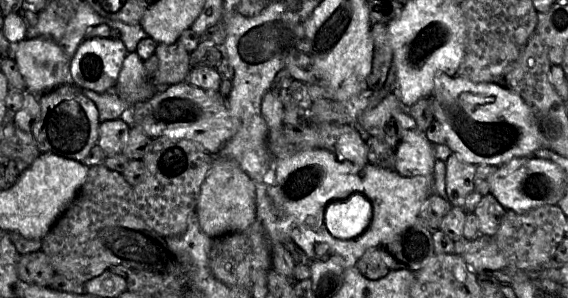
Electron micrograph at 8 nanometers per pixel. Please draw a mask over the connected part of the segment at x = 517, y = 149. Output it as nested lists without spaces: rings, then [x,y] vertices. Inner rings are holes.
[[[438,74],[435,77],[434,89],[430,96],[430,99],[432,102],[435,121],[437,121],[444,130],[446,145],[452,150],[454,154],[457,154],[468,163],[471,163],[473,165],[491,165],[499,167],[509,162],[513,158],[534,156],[535,151],[543,148],[543,134],[539,127],[539,123],[534,110],[518,94],[509,90],[502,83],[472,82],[460,76],[449,77],[446,74]]]

